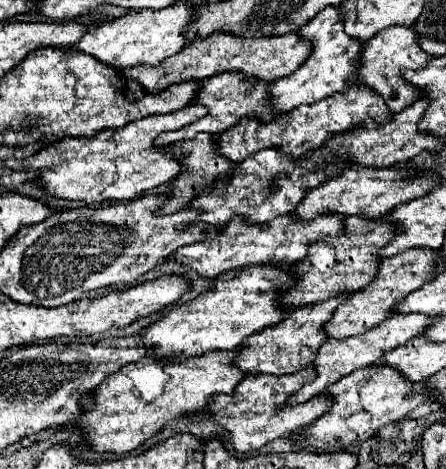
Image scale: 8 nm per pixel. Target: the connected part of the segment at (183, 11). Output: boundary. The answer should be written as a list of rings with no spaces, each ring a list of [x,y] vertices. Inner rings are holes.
[[[176,4],[176,8],[164,8],[160,12],[126,14],[118,20],[90,28],[72,48],[90,54],[112,68],[130,68],[142,64],[158,66],[162,60],[178,54],[184,48],[184,40],[180,40],[180,28],[184,28],[184,20],[188,20],[194,10],[196,8],[184,8],[184,4]]]

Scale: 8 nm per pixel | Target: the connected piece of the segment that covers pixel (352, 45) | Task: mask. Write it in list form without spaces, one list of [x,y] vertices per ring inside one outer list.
[[[336,6],[324,8],[324,12],[316,14],[308,24],[304,24],[298,30],[298,36],[308,40],[312,44],[312,50],[310,50],[310,56],[306,58],[306,62],[296,72],[270,84],[268,94],[270,94],[272,110],[276,114],[286,114],[300,104],[314,104],[336,92],[348,90],[348,84],[344,80],[346,80],[346,76],[356,72],[354,60],[360,54],[360,48],[364,44],[360,40],[352,42],[350,36],[344,32],[344,22],[340,20],[340,12]]]

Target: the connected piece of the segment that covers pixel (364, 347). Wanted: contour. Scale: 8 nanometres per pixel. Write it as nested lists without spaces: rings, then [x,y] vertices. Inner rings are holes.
[[[390,316],[382,324],[378,324],[376,328],[370,328],[364,334],[350,336],[350,338],[344,338],[344,340],[332,340],[332,338],[326,340],[320,346],[316,358],[312,360],[312,368],[316,368],[316,378],[310,380],[308,384],[304,384],[294,394],[290,394],[286,404],[296,406],[296,404],[302,404],[302,402],[308,402],[310,398],[318,396],[324,388],[328,388],[328,384],[332,384],[332,380],[340,380],[340,378],[348,376],[350,372],[354,372],[358,368],[366,368],[366,366],[374,364],[376,360],[380,360],[382,354],[406,344],[410,338],[418,336],[420,332],[424,332],[422,330],[424,324],[428,324],[428,320],[424,320],[424,316]]]

